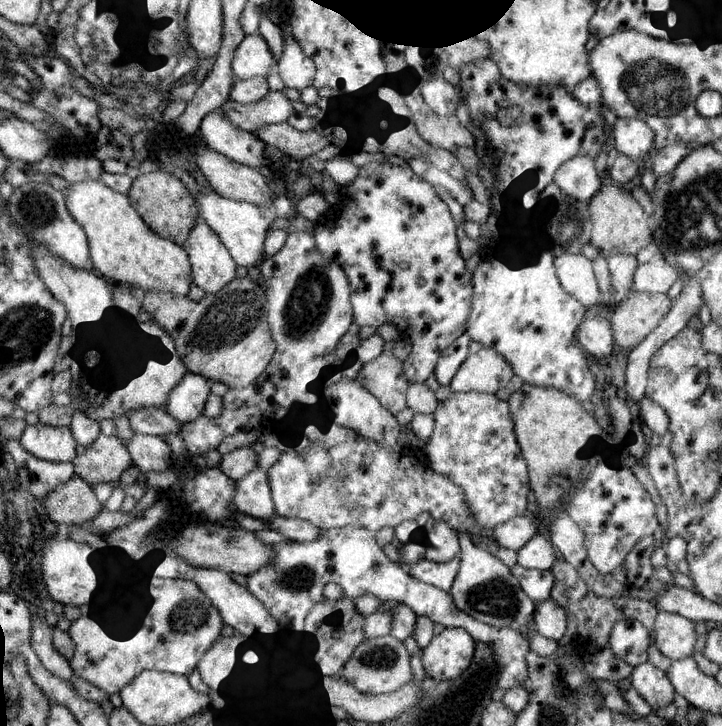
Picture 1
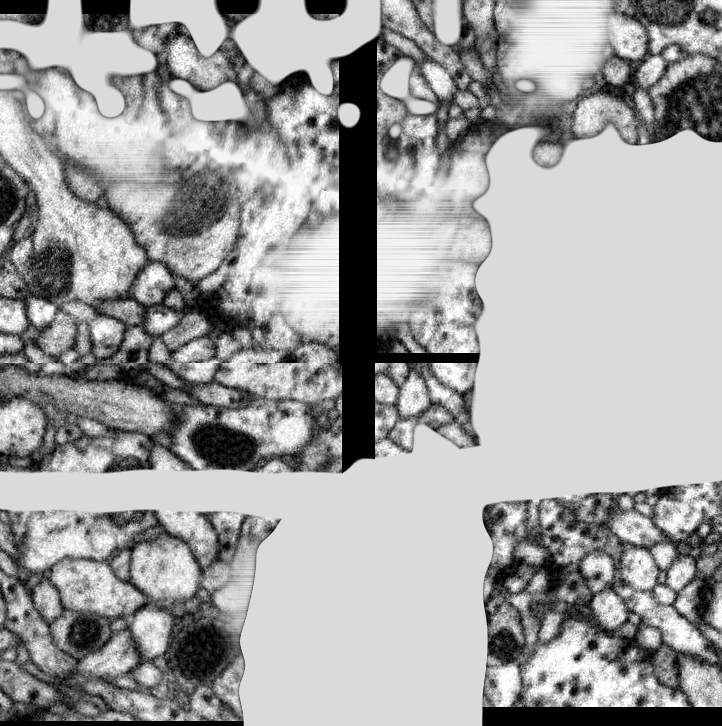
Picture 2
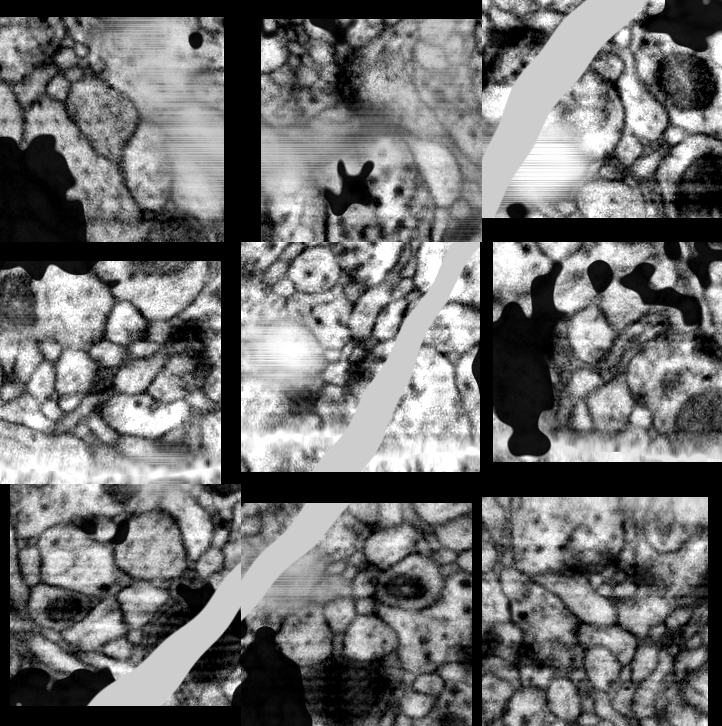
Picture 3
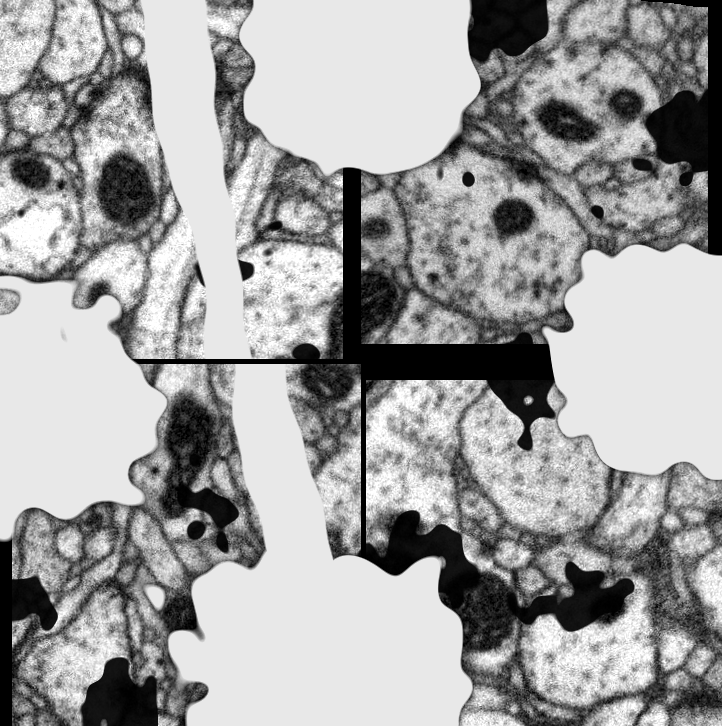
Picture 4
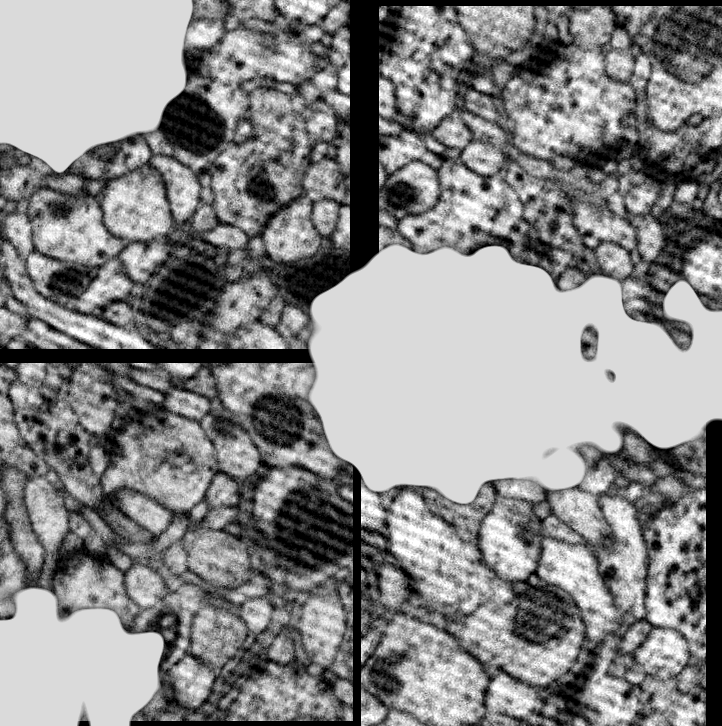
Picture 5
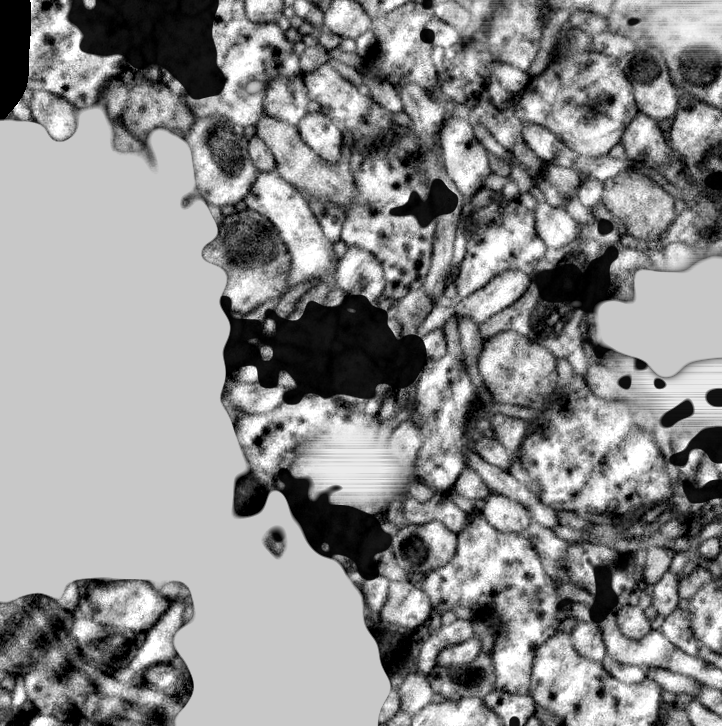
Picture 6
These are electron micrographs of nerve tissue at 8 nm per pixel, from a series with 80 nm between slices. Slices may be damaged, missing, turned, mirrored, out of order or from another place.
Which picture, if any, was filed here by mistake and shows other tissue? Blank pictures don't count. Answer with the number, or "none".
4

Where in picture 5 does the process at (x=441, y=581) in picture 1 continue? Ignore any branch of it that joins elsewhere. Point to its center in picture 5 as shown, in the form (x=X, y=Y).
(x=396, y=153)

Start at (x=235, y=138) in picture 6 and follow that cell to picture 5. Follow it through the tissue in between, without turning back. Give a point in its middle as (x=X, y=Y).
(x=512, y=539)

